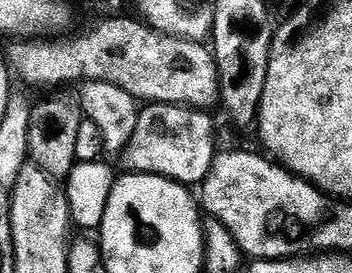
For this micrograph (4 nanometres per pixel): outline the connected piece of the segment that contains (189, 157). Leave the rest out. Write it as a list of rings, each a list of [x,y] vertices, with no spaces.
[[[150,104],[138,114],[136,130],[124,149],[131,173],[167,176],[179,184],[201,185],[216,155],[216,129],[209,111],[198,106],[180,104]]]

